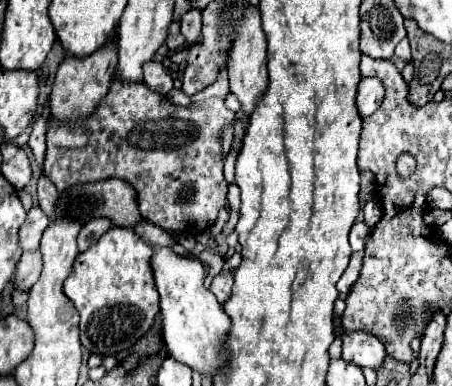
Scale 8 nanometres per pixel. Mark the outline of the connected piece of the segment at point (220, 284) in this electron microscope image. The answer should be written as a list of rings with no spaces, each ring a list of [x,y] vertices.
[[[219,273],[213,281],[211,281],[211,293],[217,297],[217,301],[221,305],[225,305],[231,297],[231,289],[233,289],[233,275],[231,273]]]

